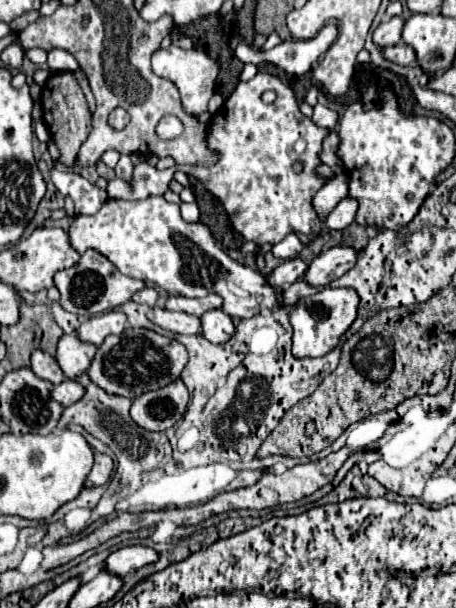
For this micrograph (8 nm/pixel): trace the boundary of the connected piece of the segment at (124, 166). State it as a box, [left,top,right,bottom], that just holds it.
[114,154,134,180]

